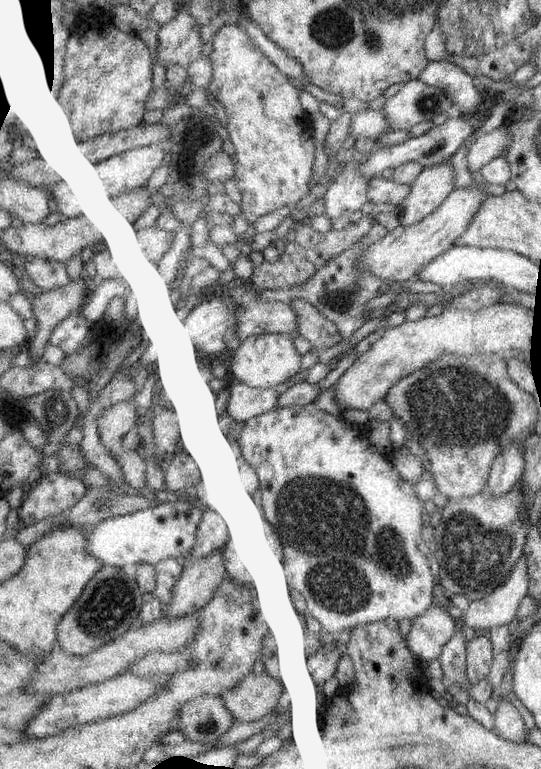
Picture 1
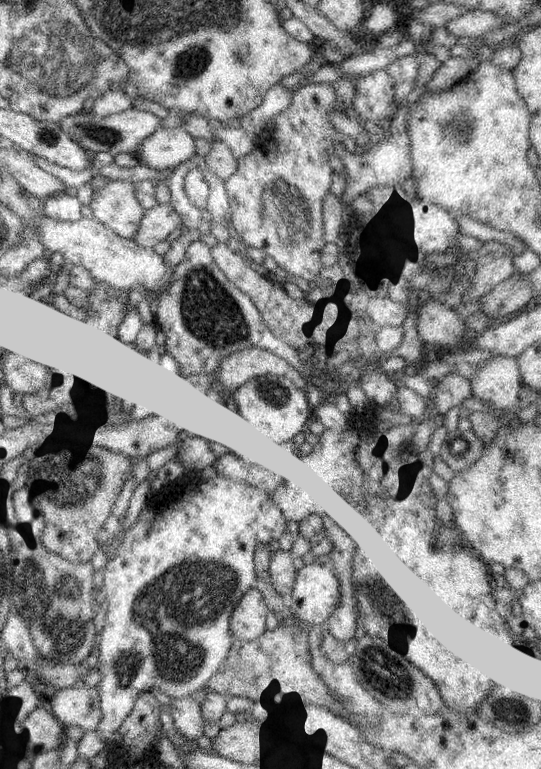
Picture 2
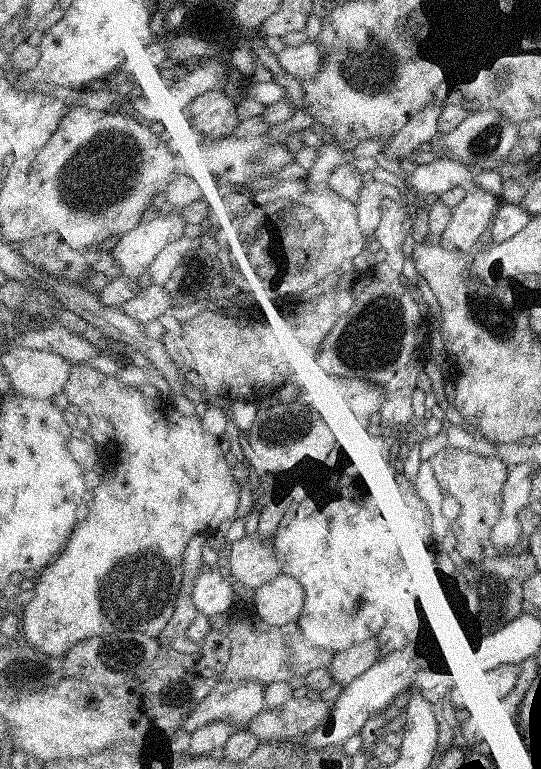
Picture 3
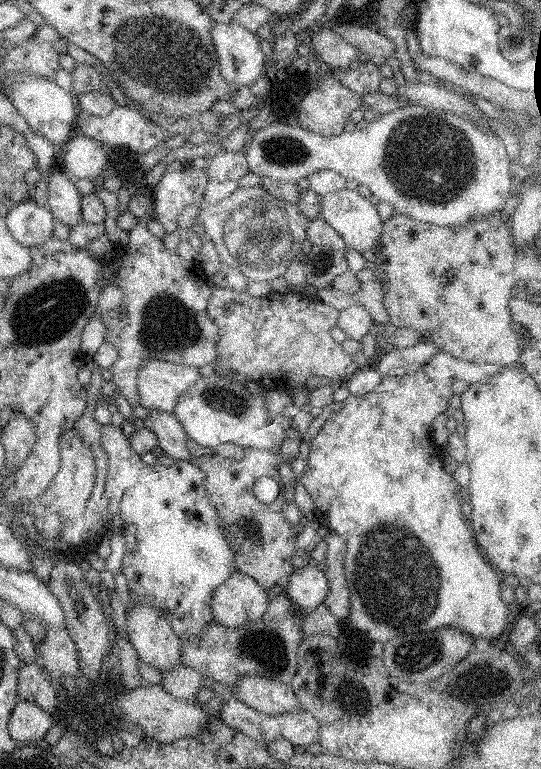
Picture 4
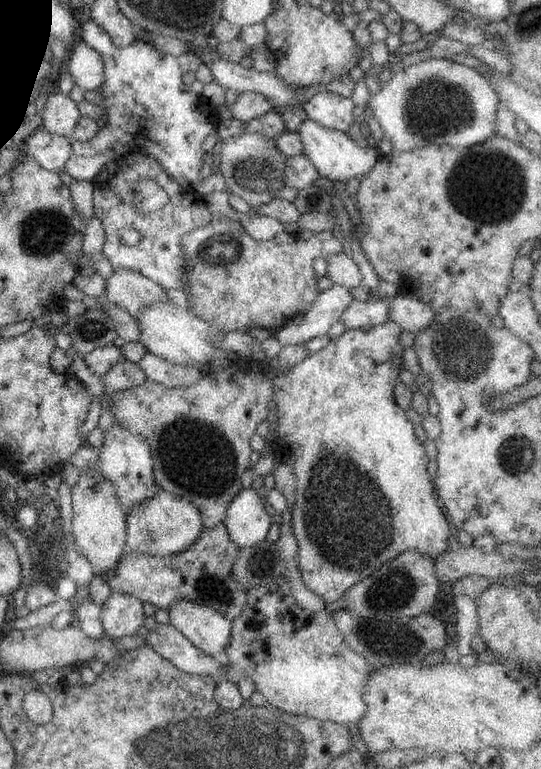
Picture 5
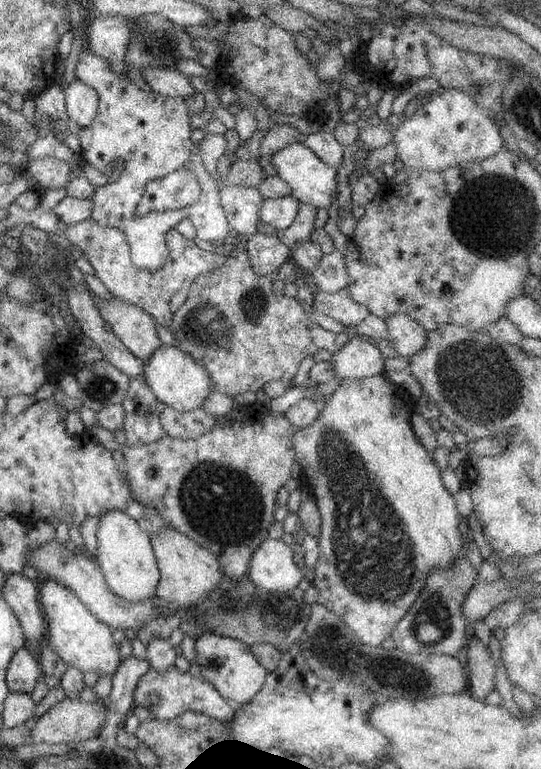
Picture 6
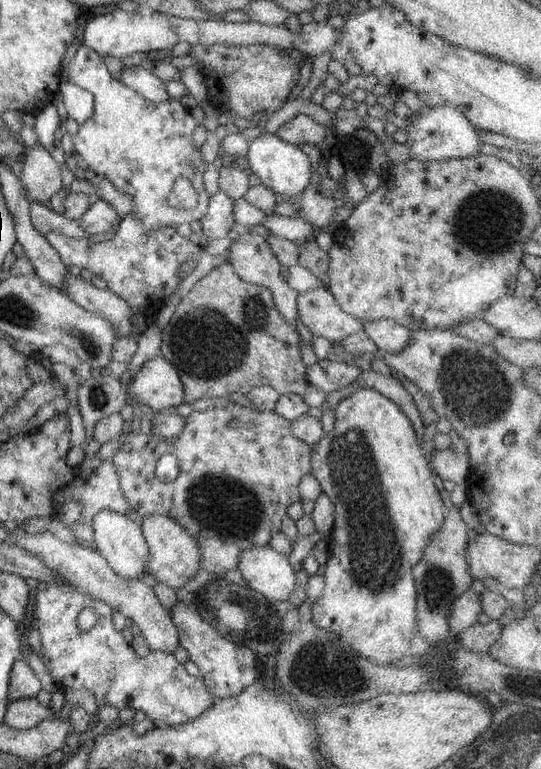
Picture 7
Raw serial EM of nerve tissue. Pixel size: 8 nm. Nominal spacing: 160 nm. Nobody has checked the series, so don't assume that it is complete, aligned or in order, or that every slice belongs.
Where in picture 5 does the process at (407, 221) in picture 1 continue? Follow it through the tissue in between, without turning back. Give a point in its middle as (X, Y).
(59, 115)

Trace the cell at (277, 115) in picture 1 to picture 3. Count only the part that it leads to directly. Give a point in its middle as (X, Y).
(297, 234)

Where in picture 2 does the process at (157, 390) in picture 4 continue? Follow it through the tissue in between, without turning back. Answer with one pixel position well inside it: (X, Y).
(234, 370)

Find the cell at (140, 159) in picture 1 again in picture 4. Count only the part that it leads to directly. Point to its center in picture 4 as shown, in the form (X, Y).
(358, 223)

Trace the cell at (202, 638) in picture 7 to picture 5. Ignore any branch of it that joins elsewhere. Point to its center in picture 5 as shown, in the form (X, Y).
(206, 630)

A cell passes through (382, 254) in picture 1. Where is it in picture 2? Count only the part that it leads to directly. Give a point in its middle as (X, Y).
(85, 243)

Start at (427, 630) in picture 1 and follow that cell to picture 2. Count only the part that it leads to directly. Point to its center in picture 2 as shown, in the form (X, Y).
(80, 706)

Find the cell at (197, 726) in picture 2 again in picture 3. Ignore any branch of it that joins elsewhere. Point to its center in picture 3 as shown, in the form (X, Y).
(346, 666)

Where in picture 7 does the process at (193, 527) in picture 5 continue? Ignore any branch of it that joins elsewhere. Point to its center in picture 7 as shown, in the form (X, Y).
(173, 559)

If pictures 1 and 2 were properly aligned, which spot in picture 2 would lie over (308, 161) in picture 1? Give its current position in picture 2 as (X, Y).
(258, 191)

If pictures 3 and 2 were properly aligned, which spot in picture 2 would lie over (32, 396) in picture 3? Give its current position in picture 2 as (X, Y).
(490, 396)

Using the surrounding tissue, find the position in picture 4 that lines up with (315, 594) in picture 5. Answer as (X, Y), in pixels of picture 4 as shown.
(361, 643)

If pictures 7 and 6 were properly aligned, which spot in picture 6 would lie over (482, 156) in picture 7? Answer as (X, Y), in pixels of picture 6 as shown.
(484, 144)

